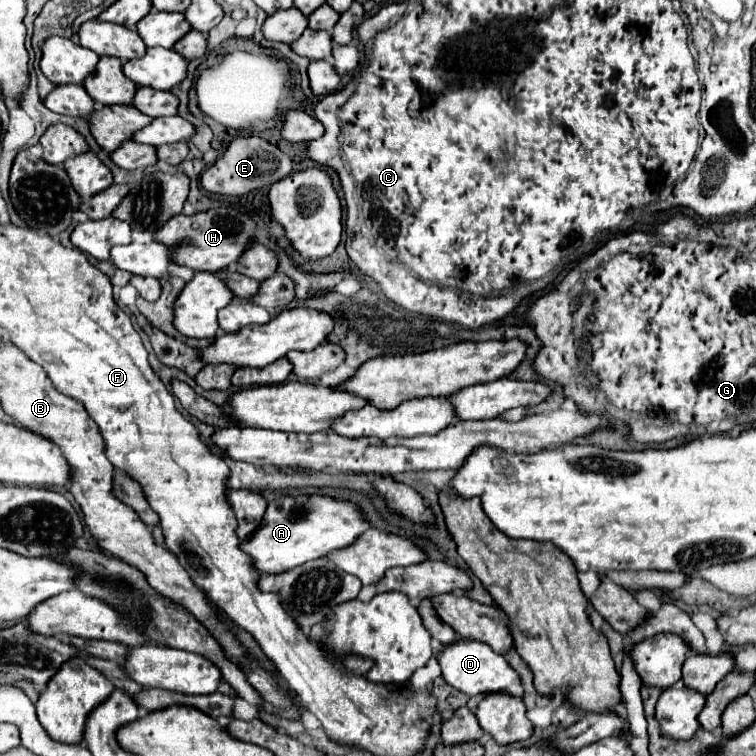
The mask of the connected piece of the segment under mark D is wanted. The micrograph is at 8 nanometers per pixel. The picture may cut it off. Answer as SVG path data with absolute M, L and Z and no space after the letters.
M459 637L457 643L451 645L443 645L443 649L437 655L439 667L441 667L441 675L443 679L455 687L457 691L465 693L465 695L487 695L487 693L511 693L515 697L523 695L523 687L519 681L519 675L511 669L511 665L497 655L489 645L475 641L475 639L463 639Z

